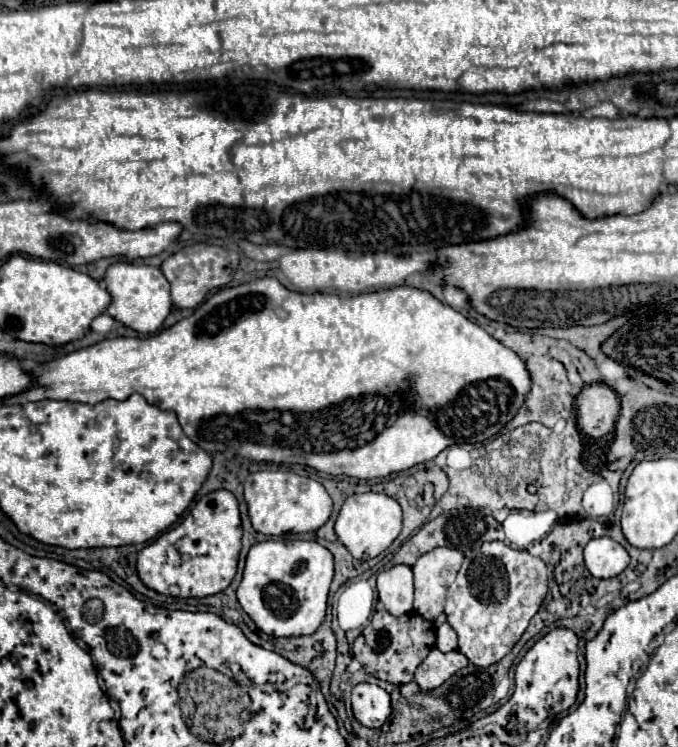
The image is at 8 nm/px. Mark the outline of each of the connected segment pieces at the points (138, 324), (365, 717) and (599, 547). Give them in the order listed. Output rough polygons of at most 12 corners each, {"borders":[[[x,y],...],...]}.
{"borders":[[[118,261],[104,283],[106,309],[138,333],[160,329],[172,309],[158,267]],[[378,685],[352,689],[352,711],[378,729],[392,713],[390,695]],[[614,539],[584,547],[586,569],[608,579],[628,567],[630,555]]]}

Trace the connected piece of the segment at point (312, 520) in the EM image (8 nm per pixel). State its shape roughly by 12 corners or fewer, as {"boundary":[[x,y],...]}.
{"boundary":[[290,470],[250,473],[252,527],[278,537],[320,529],[332,499]]}

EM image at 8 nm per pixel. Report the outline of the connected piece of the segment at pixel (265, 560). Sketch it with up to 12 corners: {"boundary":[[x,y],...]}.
{"boundary":[[316,541],[252,545],[236,591],[272,637],[312,635],[332,553]]}

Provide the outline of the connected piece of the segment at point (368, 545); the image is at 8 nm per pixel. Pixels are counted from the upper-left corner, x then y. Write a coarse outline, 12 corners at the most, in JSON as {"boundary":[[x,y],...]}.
{"boundary":[[382,493],[344,501],[334,531],[356,559],[380,555],[402,509]]}

